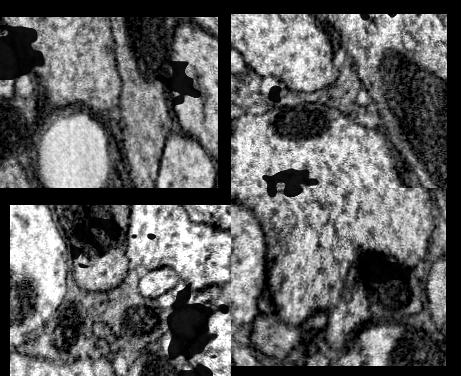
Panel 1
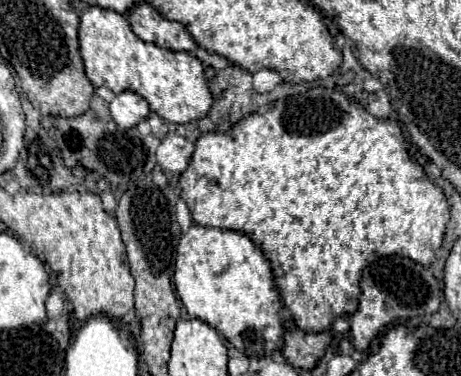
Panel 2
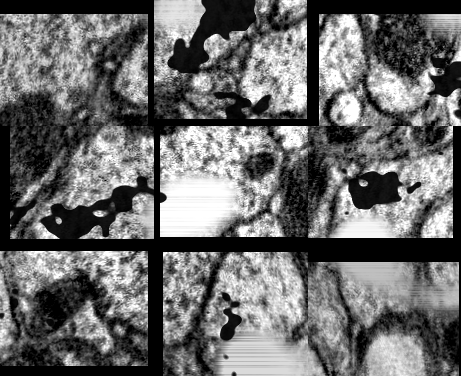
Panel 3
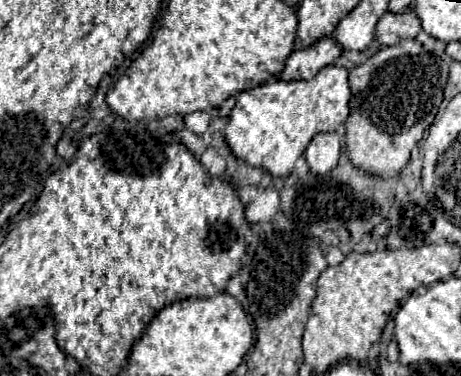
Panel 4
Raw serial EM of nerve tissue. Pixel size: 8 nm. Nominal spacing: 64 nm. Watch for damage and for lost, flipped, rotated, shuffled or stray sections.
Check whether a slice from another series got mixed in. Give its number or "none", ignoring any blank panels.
none

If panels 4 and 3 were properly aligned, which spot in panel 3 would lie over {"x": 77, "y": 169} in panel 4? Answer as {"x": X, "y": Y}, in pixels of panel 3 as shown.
{"x": 101, "y": 138}

